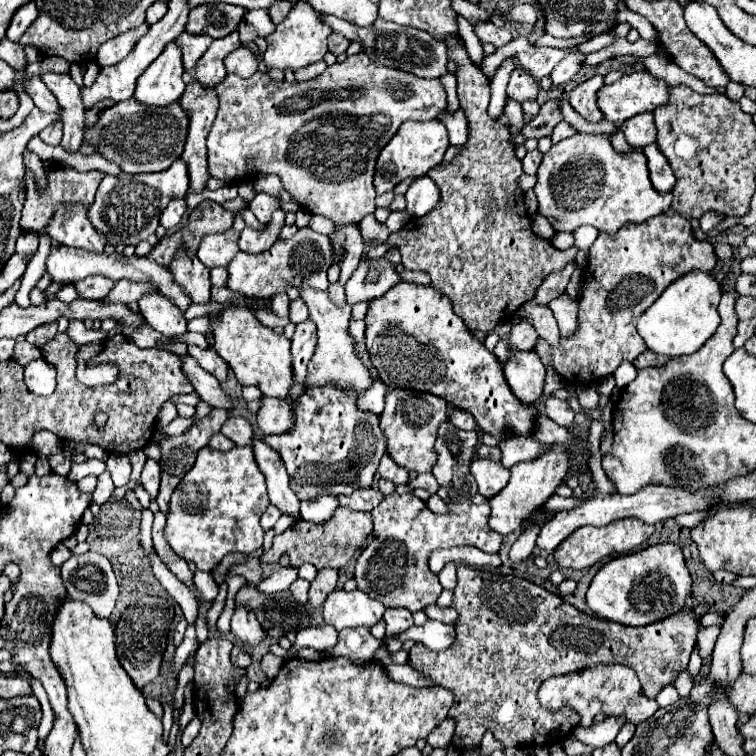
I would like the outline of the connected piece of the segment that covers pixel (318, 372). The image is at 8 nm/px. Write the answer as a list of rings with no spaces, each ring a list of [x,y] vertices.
[[[308,286],[300,290],[300,298],[306,302],[310,310],[310,320],[318,326],[318,346],[308,364],[306,386],[324,386],[332,382],[338,388],[352,388],[358,394],[362,394],[372,384],[372,378],[370,378],[370,370],[356,358],[354,344],[348,338],[348,320],[350,320],[352,306],[350,304],[334,306],[328,298],[328,292],[316,292]]]

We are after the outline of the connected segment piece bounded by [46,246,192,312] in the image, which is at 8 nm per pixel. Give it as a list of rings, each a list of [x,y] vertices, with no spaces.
[[[62,246],[62,248],[52,248],[48,260],[46,260],[46,270],[48,274],[52,276],[52,280],[56,284],[74,284],[76,280],[82,280],[86,276],[92,276],[92,274],[102,274],[110,280],[122,280],[122,278],[128,278],[128,280],[134,280],[134,282],[150,282],[154,286],[158,286],[160,294],[170,298],[182,312],[192,304],[190,298],[182,292],[182,288],[174,282],[170,270],[158,266],[154,260],[150,258],[140,258],[140,256],[130,256],[130,258],[124,258],[122,254],[92,254],[88,250],[82,250],[82,248],[68,248],[68,246]]]

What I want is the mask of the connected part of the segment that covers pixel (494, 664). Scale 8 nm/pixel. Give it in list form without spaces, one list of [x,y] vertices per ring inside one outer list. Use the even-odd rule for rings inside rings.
[[[458,566],[454,608],[458,610],[454,644],[442,652],[432,652],[424,644],[414,644],[410,648],[408,664],[428,676],[436,686],[444,686],[454,692],[456,704],[452,706],[448,716],[456,722],[452,746],[456,746],[458,750],[478,748],[486,730],[494,732],[494,738],[504,748],[510,748],[514,744],[550,746],[556,742],[564,742],[564,738],[570,736],[570,732],[580,724],[580,716],[568,708],[562,708],[560,712],[544,710],[536,698],[536,692],[546,678],[584,670],[592,664],[626,664],[634,668],[644,694],[648,698],[656,698],[656,694],[664,686],[670,686],[672,680],[676,680],[676,672],[686,670],[700,632],[700,606],[680,610],[656,624],[624,626],[588,616],[564,602],[558,594],[552,594],[546,588],[536,586],[534,582],[528,582],[524,578],[476,570],[470,566]]]

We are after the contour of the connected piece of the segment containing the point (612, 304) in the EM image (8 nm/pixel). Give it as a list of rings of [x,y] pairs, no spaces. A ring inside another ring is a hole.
[[[662,214],[652,220],[646,220],[644,224],[630,224],[626,228],[620,228],[616,234],[600,232],[596,242],[590,246],[590,258],[586,268],[582,270],[582,298],[578,302],[578,318],[580,328],[572,338],[562,338],[558,346],[550,346],[544,340],[538,340],[536,352],[540,354],[544,364],[552,364],[556,372],[572,384],[584,384],[584,382],[596,382],[600,378],[612,376],[616,368],[628,360],[634,362],[638,354],[646,350],[646,344],[642,336],[636,332],[638,318],[654,304],[654,300],[660,298],[660,294],[682,274],[692,270],[706,270],[712,272],[716,264],[716,254],[710,242],[700,242],[694,238],[690,222],[680,214]]]

